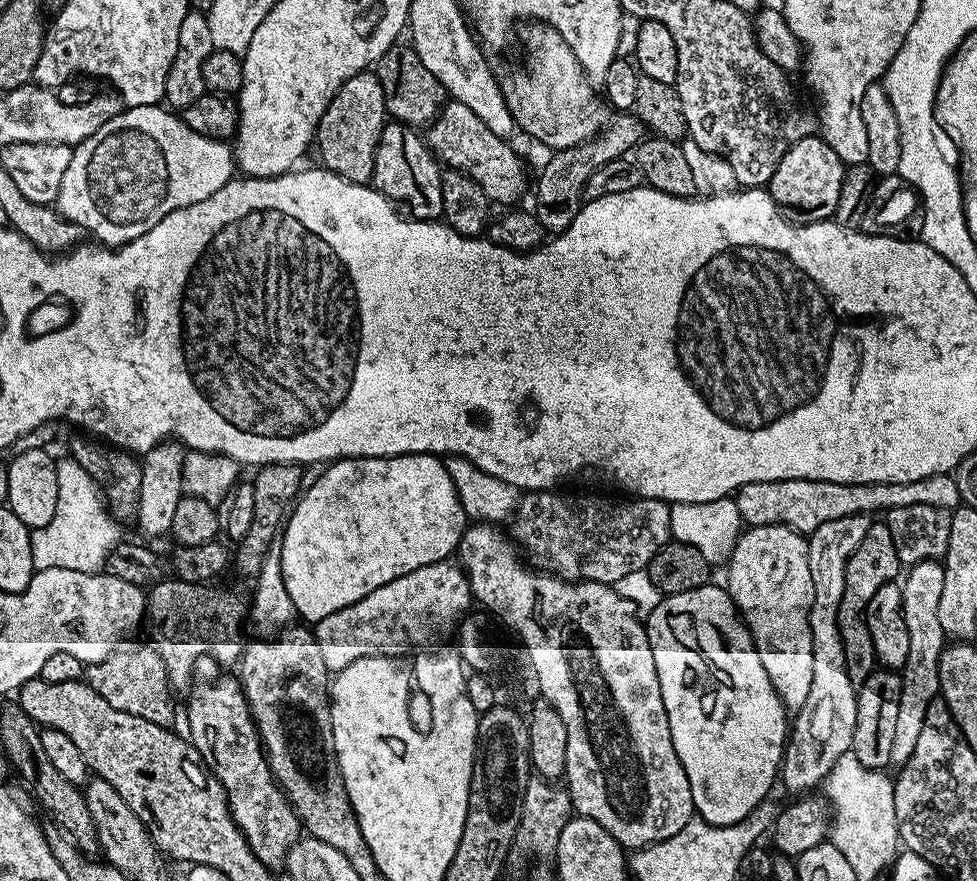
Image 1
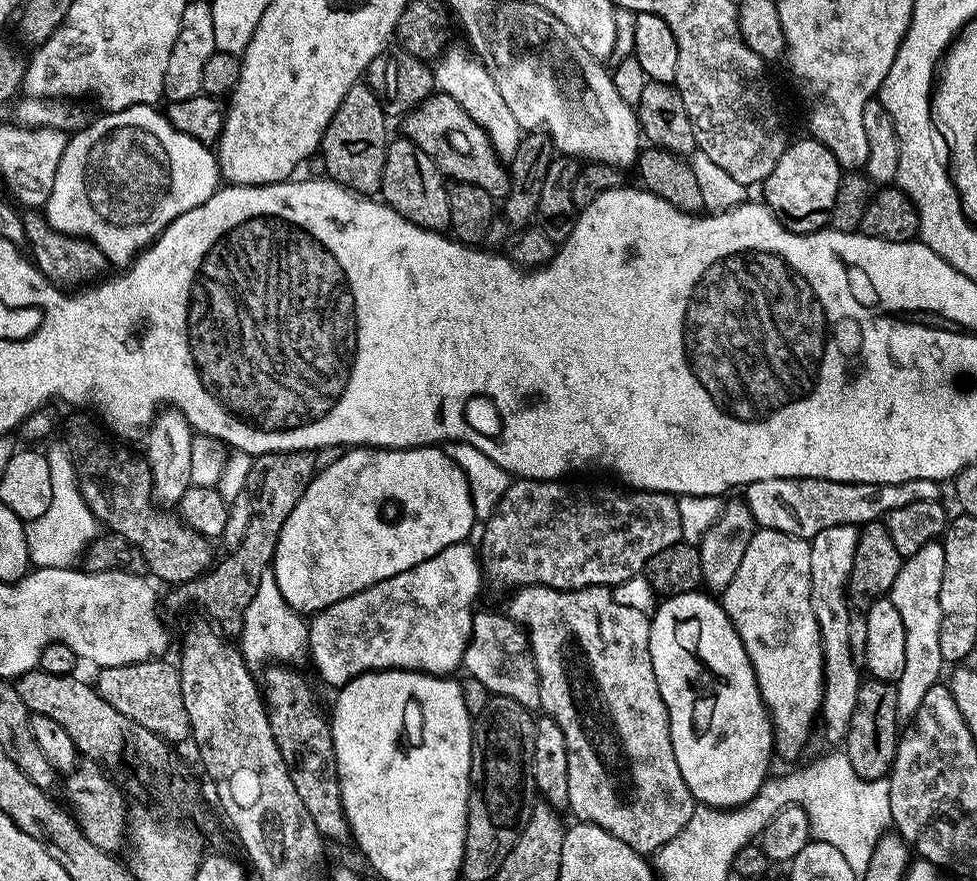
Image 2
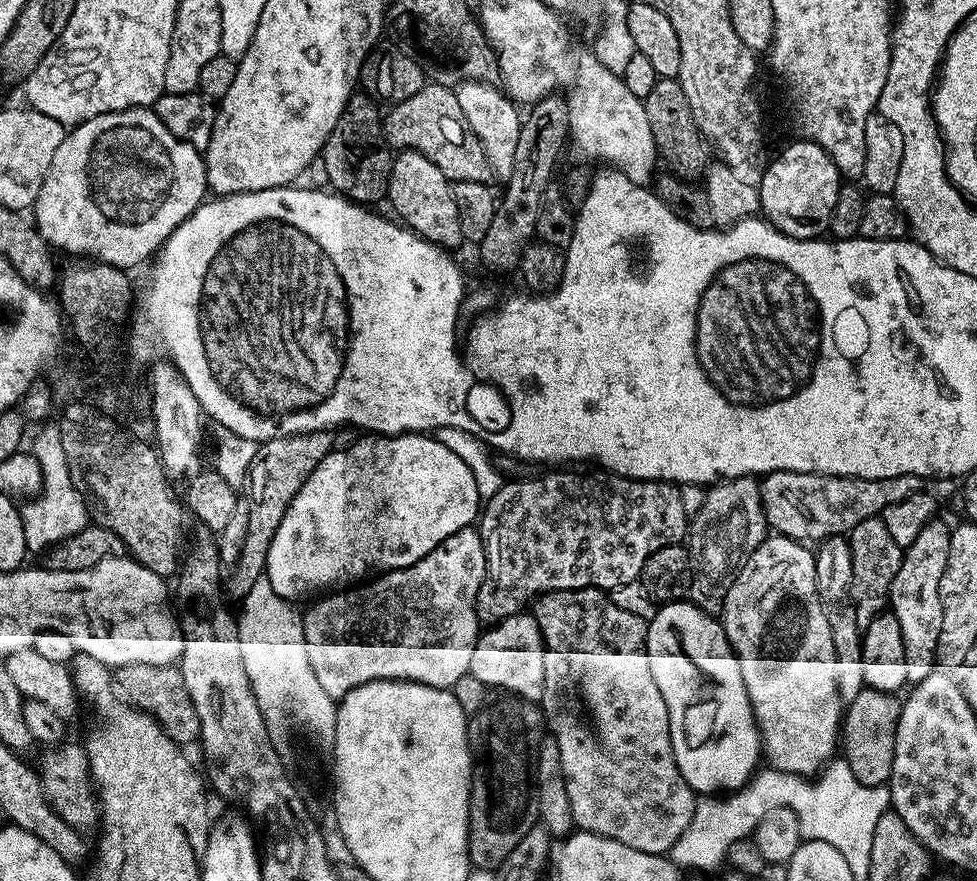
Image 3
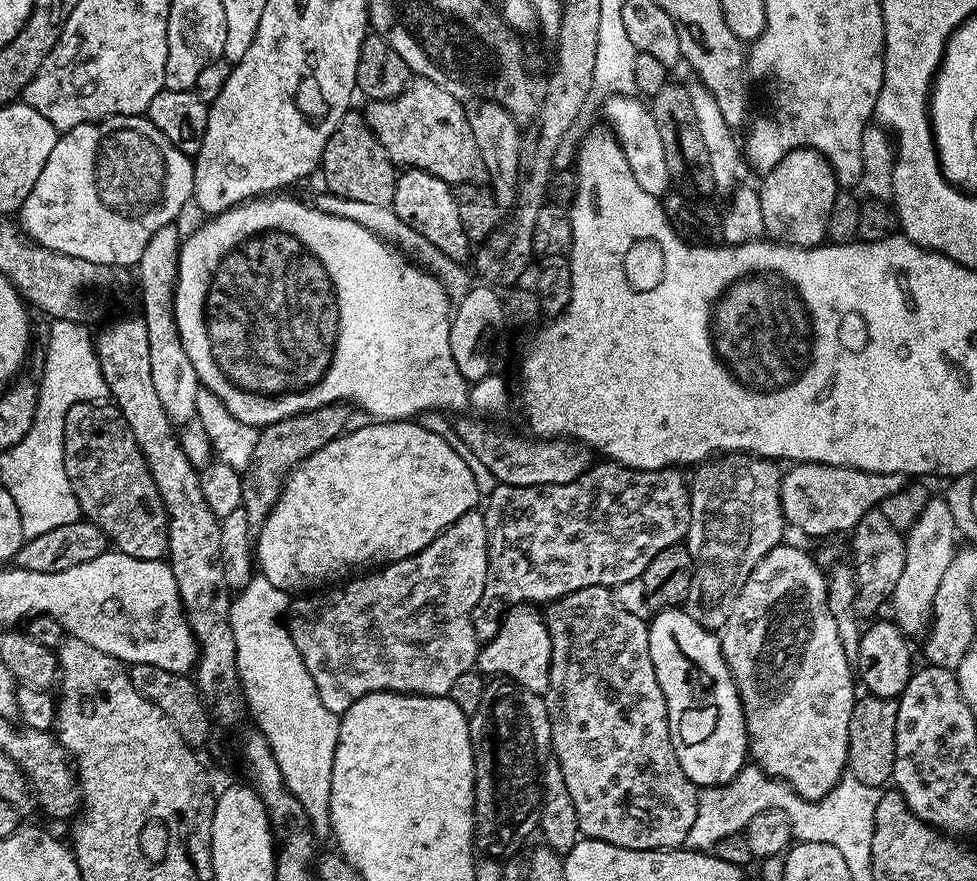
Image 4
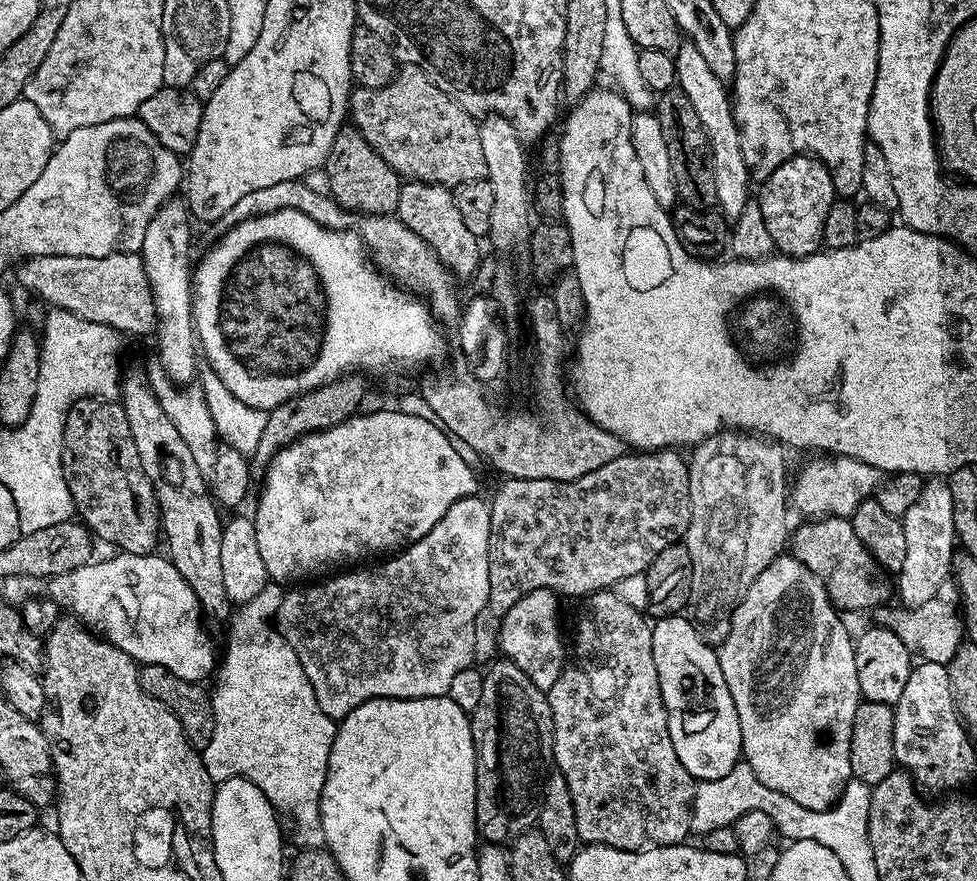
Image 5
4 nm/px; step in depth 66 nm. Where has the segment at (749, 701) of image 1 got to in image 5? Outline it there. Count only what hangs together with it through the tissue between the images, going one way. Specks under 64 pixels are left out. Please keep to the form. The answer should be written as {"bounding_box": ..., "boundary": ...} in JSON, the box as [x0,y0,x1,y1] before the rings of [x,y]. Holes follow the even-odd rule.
{"bounding_box":[652,614,742,781],"boundary":[[[677,614],[657,619],[652,624],[652,653],[654,666],[658,670],[662,702],[668,715],[670,742],[674,742],[678,762],[686,766],[693,781],[726,778],[726,774],[730,774],[730,770],[741,763],[742,730],[738,726],[738,710],[734,710],[734,698],[730,694],[730,686],[726,686],[717,649],[702,639],[687,615]]]}

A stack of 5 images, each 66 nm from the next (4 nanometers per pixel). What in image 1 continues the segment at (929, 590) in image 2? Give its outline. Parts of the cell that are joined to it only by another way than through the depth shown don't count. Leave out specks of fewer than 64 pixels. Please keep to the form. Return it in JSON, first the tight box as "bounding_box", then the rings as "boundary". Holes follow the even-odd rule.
{"bounding_box":[890,560,946,766],"boundary":[[[923,560],[903,573],[900,584],[902,614],[906,618],[906,630],[910,630],[910,654],[902,669],[902,702],[898,702],[894,743],[890,750],[892,764],[896,766],[906,763],[914,752],[922,722],[926,720],[926,710],[940,696],[940,656],[946,647],[946,637],[938,622],[938,598],[942,598],[943,577],[944,565],[940,560]]]}

